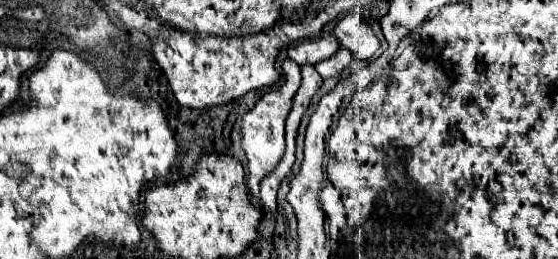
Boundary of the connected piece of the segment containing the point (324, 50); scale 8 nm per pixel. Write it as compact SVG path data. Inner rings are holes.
M326 35L322 39L316 39L316 41L302 41L302 43L296 43L288 49L288 57L292 61L296 61L298 65L304 65L304 63L318 63L318 61L324 61L328 57L332 57L336 51L340 49L340 43L334 35Z

